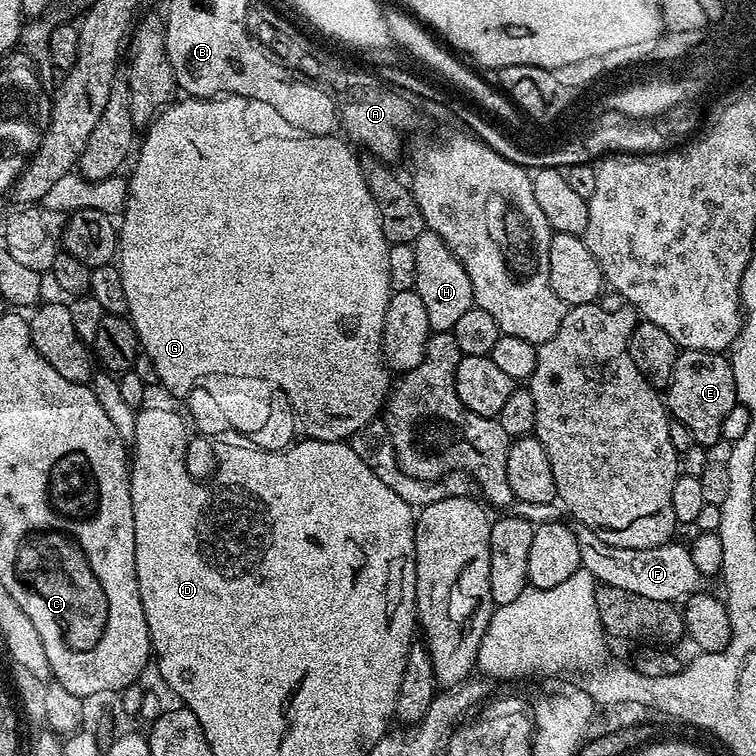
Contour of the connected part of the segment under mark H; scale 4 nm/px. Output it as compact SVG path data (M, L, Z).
M425 230L416 239L414 254L418 265L414 290L426 306L426 318L430 318L432 332L451 332L454 326L458 326L466 310L474 307L470 278L462 262L458 262L456 255L446 246L446 242L442 242L442 238L438 238L438 234Z

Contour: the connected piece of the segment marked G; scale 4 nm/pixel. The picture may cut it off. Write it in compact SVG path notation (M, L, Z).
M217 96L215 98L180 98L168 104L163 111L146 128L148 137L144 141L139 141L138 151L134 156L134 163L131 165L132 174L128 179L128 200L125 202L124 211L118 220L118 267L122 274L122 290L126 290L127 317L132 321L134 330L140 339L140 346L143 355L154 362L156 379L159 387L164 387L172 396L187 398L197 387L199 376L245 376L248 380L265 380L265 385L273 389L285 391L289 402L295 412L299 427L303 435L310 440L342 440L351 441L352 435L358 430L362 430L372 420L381 415L384 402L388 399L390 391L390 369L384 363L384 323L388 313L388 303L392 297L392 287L390 286L390 270L386 264L386 254L388 253L389 242L382 234L382 222L378 214L378 206L374 206L374 198L366 186L364 177L365 165L360 164L360 160L355 156L353 145L347 139L339 135L330 136L310 136L303 134L290 134L285 127L282 114L278 110L268 105L266 101L258 101L245 96Z

